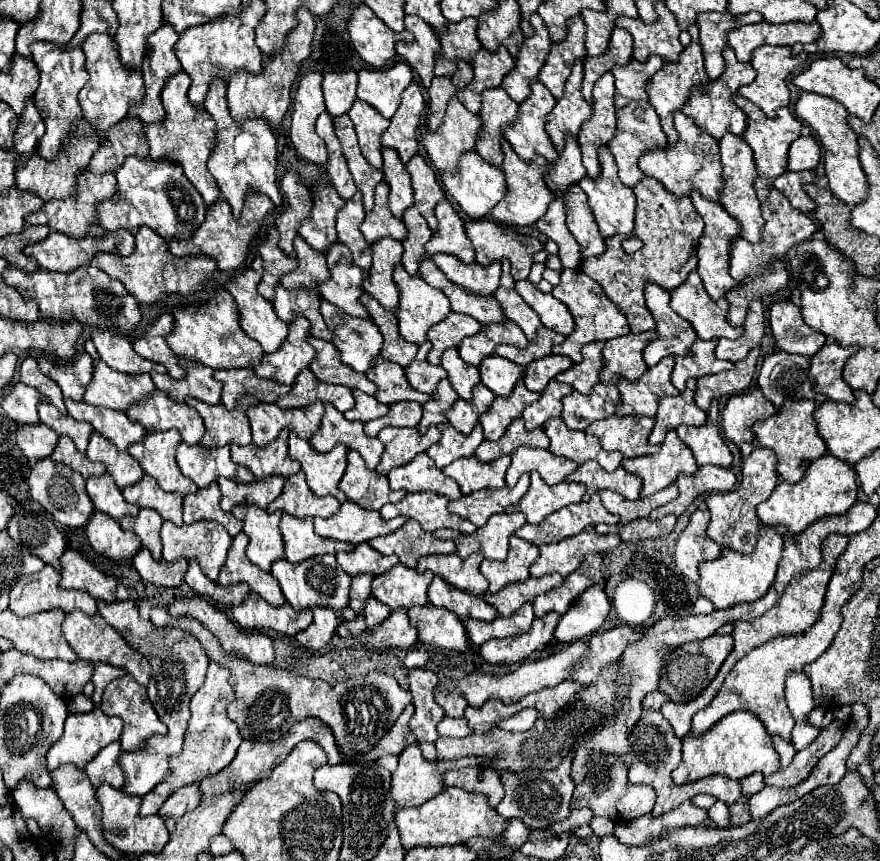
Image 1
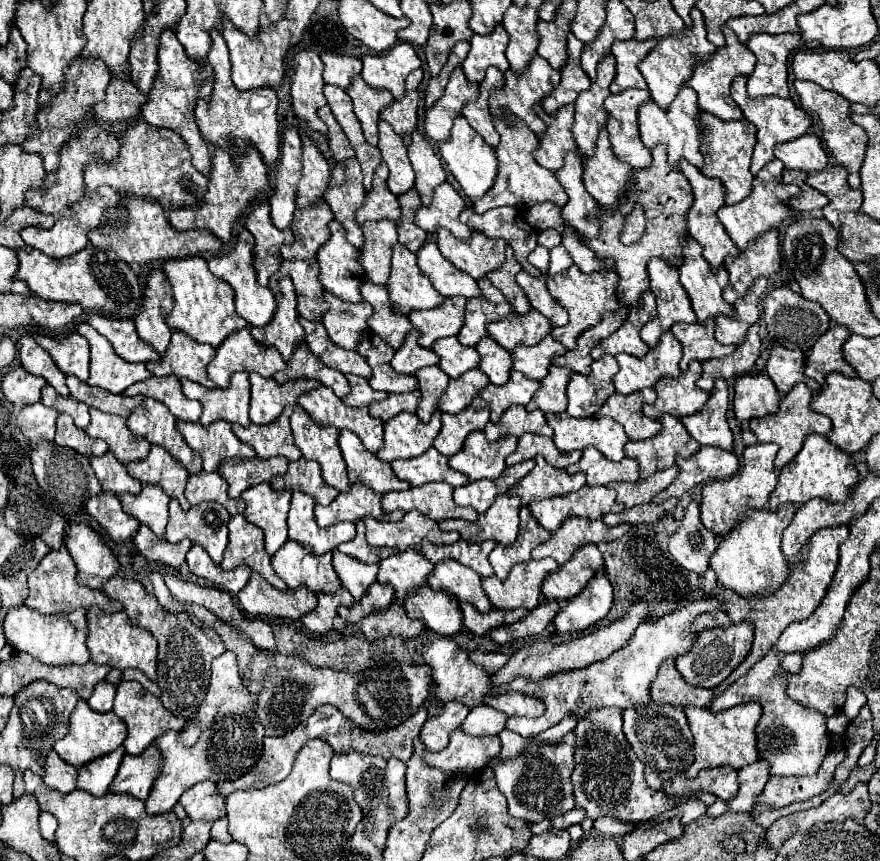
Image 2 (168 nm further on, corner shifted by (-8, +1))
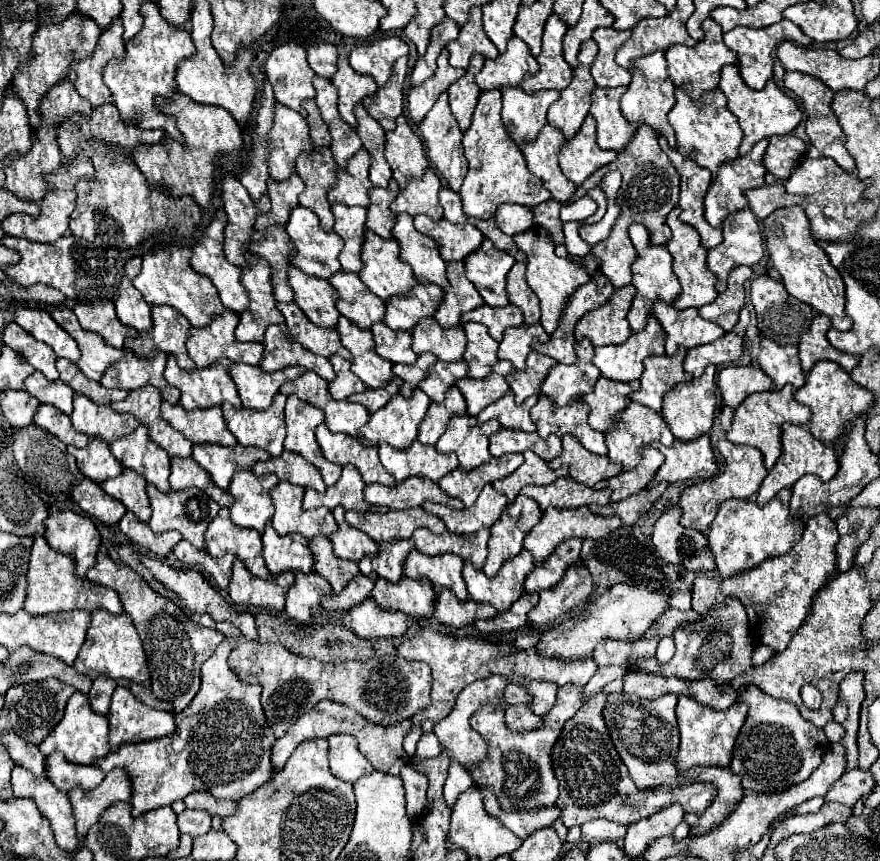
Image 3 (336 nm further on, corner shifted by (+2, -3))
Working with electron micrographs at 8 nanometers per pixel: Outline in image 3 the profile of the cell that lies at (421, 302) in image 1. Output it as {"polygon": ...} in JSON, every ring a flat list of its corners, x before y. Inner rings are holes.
{"polygon":[[367,232,361,256,365,268,359,278,381,300,387,302,393,296,409,296,417,286,411,268,399,260,399,244,395,238,383,240,381,236]]}

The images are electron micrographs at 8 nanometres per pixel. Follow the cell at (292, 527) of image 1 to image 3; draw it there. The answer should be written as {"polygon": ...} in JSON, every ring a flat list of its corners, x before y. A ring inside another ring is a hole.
{"polygon":[[279,482,271,490,271,498,275,504,275,516,271,520,273,528,277,534,303,534,307,540,313,540,315,536,325,536,331,538,337,532,335,518,331,510,319,508,311,512,303,512,301,500,303,500,303,490,299,486]]}

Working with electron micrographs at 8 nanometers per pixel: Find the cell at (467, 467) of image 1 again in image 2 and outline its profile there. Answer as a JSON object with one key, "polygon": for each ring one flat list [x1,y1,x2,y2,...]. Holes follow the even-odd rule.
{"polygon":[[471,432,465,438,465,444,461,452,453,454,449,458,449,466,467,474,469,480,479,480,479,478,497,478,505,470,505,458,515,452,517,448,517,438,515,436,505,436,497,442,485,440,485,434,481,432]]}

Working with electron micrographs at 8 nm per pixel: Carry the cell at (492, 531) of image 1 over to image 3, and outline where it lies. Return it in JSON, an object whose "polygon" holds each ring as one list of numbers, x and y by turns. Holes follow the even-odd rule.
{"polygon":[[487,484,481,490,477,502,463,512,455,512,443,504,423,504,423,510,439,516,453,534,473,534,479,528,491,528,495,522,499,522,505,506,507,498]]}

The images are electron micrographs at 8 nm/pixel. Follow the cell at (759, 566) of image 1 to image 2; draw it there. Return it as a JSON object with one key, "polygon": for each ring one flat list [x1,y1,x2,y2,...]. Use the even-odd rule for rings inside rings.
{"polygon":[[781,504,781,508,777,508,775,512,765,508,749,508,743,520,721,540,717,552,711,556,709,566,715,570,719,584,735,590,745,598,763,596,781,586,781,582,789,576,789,564,785,560,785,554,781,552,781,536,793,520,795,510,795,504]]}

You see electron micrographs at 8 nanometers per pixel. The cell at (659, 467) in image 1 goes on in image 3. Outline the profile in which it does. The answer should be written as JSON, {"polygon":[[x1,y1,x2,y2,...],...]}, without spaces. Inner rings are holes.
{"polygon":[[631,402,629,408,625,408,625,412,621,412,617,416,617,428,607,432,605,438,607,438,607,448,609,448,609,460,623,464,623,470,627,470,627,472,633,470,641,462,643,448,647,448,653,440,659,440,665,446,671,446,675,442,675,436,671,434,667,424,663,424,663,416,651,408,635,404,635,402]]}

